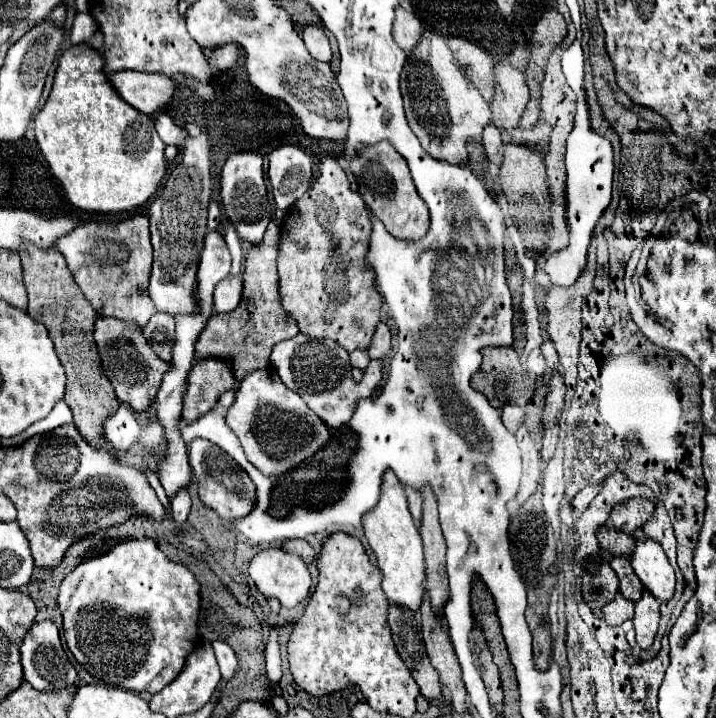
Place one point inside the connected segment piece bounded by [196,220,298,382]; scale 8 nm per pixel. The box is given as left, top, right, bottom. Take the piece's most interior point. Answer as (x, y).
(244, 338)

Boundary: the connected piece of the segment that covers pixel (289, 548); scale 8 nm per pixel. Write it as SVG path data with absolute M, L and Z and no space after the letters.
M288 540L288 542L282 544L282 550L284 550L284 552L290 552L290 554L302 556L302 560L304 560L306 564L312 564L314 558L316 558L314 548L312 548L306 540Z

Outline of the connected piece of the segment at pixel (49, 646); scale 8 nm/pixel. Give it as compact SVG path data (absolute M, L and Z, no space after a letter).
M44 620L44 622L34 622L30 632L26 634L22 648L22 668L24 668L24 680L32 684L32 688L40 692L60 692L76 682L76 668L68 660L62 644L60 644L60 634L54 622Z

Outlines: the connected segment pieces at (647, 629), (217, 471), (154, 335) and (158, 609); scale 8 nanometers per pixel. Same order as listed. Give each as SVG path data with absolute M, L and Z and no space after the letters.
M644 592L642 598L636 602L636 614L632 618L636 630L636 642L642 650L648 650L656 638L660 620L660 602L650 594Z
M194 440L190 444L190 464L194 470L194 478L198 484L198 494L202 498L202 502L206 506L210 506L212 510L218 512L218 516L222 520L236 522L246 518L256 504L256 486L254 482L248 478L248 474L232 460L232 456L228 456L224 450L216 448L216 444L208 442L208 440Z
M156 312L150 318L148 326L142 328L142 334L148 340L150 348L166 362L172 360L172 346L174 346L174 340L176 340L174 328L176 328L174 316L166 314L166 312Z
M152 538L122 542L108 554L78 564L60 584L58 608L64 618L62 628L70 652L78 664L106 686L156 694L180 676L188 654L200 646L200 582L184 564L170 560Z

